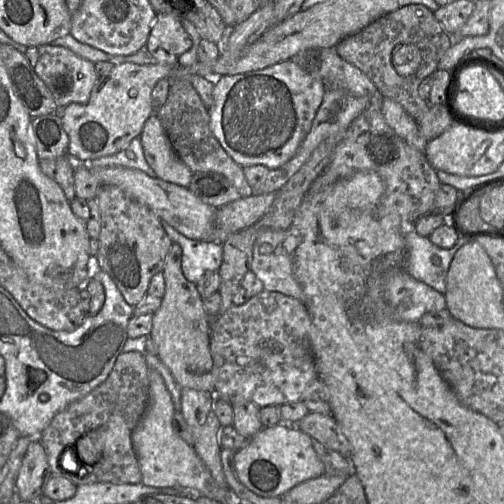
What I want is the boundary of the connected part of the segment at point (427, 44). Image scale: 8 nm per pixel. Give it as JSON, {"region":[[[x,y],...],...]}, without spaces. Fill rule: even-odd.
{"region":[[[411,4],[376,19],[361,31],[341,40],[335,49],[344,60],[363,71],[383,97],[401,104],[418,124],[430,106],[428,100],[419,95],[420,83],[438,69],[442,56],[453,41],[433,11],[421,4]]]}

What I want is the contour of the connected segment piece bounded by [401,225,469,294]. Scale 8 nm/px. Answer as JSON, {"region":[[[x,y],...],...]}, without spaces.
{"region":[[[401,228],[407,244],[407,272],[440,293],[446,291],[446,272],[455,253],[469,240],[458,238],[452,248],[441,248],[411,228]]]}

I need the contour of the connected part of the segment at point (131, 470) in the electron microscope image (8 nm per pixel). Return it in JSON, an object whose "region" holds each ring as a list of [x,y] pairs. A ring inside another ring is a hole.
{"region":[[[122,352],[108,378],[97,388],[59,411],[37,438],[43,444],[53,475],[69,479],[76,486],[96,482],[112,484],[142,483],[142,474],[131,435],[143,417],[149,401],[148,369],[143,354]],[[95,431],[102,456],[93,466],[75,462],[75,444],[79,438]]]}

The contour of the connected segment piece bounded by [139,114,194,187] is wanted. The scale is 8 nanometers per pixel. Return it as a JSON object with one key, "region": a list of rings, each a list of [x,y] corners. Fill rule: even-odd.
{"region":[[[153,114],[140,135],[145,159],[163,181],[188,187],[193,171],[177,156],[160,119]]]}

